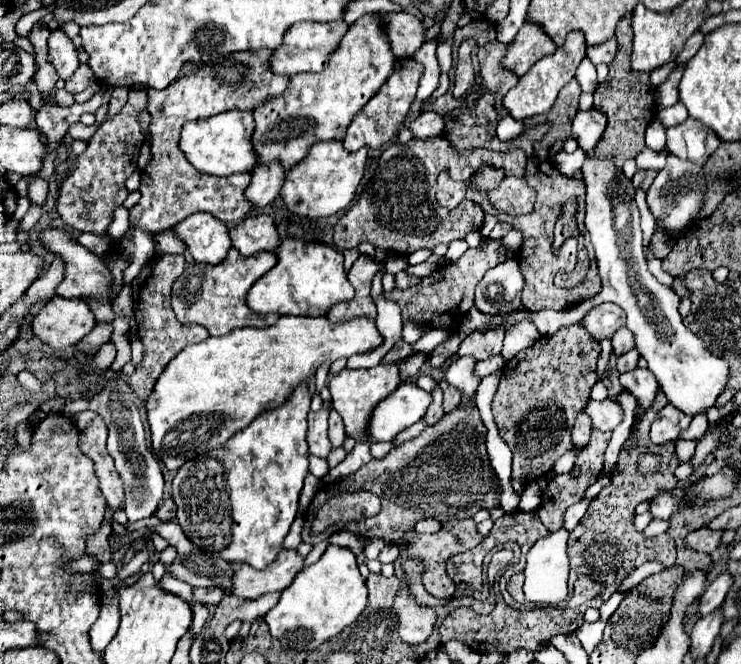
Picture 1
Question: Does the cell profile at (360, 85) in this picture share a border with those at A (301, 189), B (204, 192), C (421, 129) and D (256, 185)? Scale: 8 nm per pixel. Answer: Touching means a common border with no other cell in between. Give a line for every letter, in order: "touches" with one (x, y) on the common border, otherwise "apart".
A: touches (310, 150)
B: touches (273, 98)
C: apart
D: touches (277, 160)

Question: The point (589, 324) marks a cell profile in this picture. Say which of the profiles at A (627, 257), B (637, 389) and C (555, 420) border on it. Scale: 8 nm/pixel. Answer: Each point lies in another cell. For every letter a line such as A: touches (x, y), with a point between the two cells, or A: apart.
A: touches (619, 306)
B: apart
C: touches (588, 333)

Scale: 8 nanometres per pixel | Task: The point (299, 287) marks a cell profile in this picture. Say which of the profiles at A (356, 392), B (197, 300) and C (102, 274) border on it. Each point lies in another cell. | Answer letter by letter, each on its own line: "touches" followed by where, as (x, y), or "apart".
A: apart
B: touches (255, 282)
C: apart

